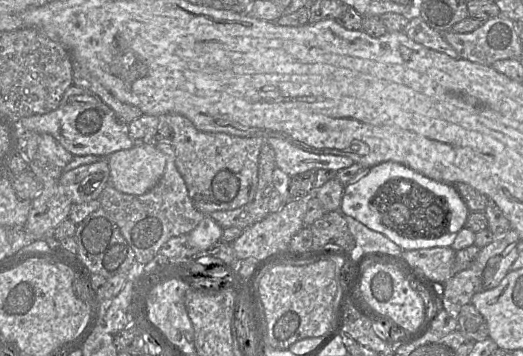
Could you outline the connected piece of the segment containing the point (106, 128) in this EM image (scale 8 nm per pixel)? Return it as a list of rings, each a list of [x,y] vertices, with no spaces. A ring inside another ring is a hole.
[[[71,85],[65,91],[57,109],[19,120],[22,131],[33,131],[40,135],[52,135],[74,156],[95,155],[108,157],[114,152],[134,146],[129,136],[127,123],[121,122],[114,111],[102,99],[87,88]]]

